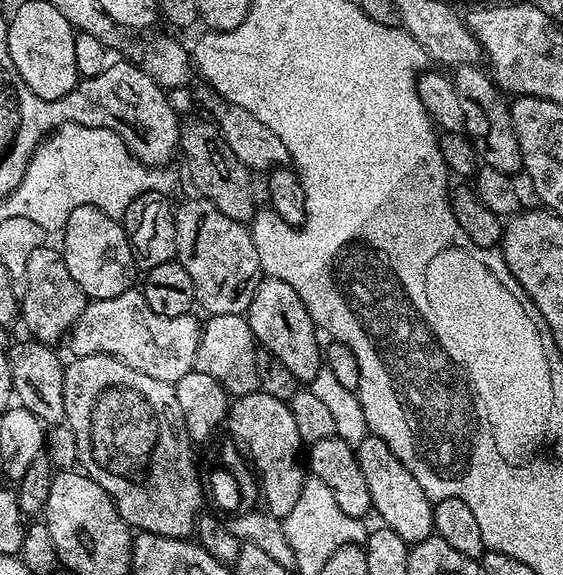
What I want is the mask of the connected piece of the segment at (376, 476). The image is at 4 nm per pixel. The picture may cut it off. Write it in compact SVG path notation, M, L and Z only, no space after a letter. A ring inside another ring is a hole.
M368 435L355 445L358 466L362 466L362 474L366 478L366 486L370 486L370 498L375 515L380 515L383 527L394 530L398 538L405 540L409 546L422 542L433 535L434 518L432 517L433 501L418 486L418 478L402 466L399 458L392 453L390 446L382 442L382 438Z

